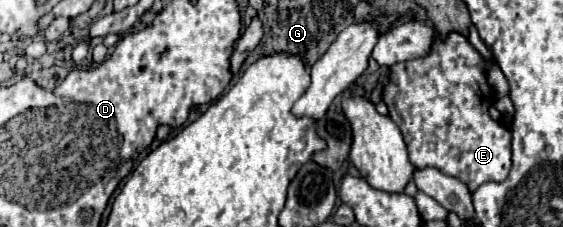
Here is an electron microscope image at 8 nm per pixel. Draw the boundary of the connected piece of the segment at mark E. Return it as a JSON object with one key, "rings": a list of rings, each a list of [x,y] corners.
{"rings":[[[452,32],[446,42],[436,38],[430,54],[420,60],[408,60],[394,64],[390,68],[390,82],[398,86],[398,96],[394,100],[394,110],[390,116],[396,120],[410,162],[416,168],[434,166],[440,172],[462,180],[470,192],[476,192],[484,182],[502,182],[508,178],[512,166],[512,134],[508,126],[490,118],[488,108],[496,102],[496,92],[486,80],[488,62],[474,50],[468,38],[458,32]]]}

